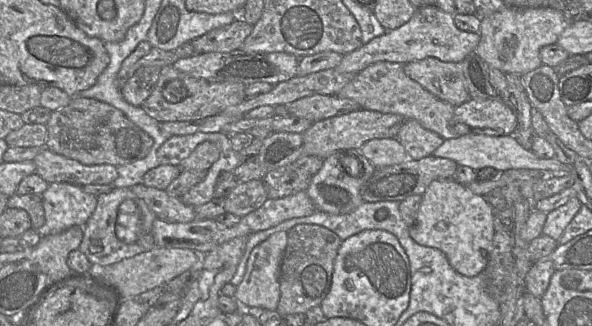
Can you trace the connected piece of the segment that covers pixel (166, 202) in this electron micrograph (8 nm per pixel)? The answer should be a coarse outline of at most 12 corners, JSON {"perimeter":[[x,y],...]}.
{"perimeter":[[143,183],[130,189],[167,222],[196,219],[194,207]]}

